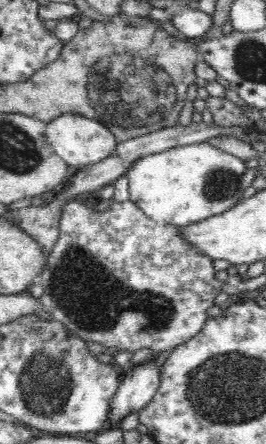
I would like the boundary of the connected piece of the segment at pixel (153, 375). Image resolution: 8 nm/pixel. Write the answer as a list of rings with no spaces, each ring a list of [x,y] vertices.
[[[161,359],[128,367],[118,391],[110,401],[107,415],[109,428],[117,426],[126,415],[144,410],[149,405],[154,395],[158,393],[160,375],[162,375]]]

